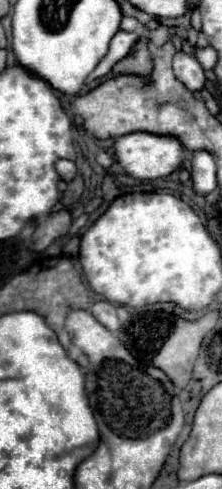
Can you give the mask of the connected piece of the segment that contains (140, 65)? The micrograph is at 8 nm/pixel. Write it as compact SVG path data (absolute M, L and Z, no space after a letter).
M139 41L135 45L135 49L113 67L113 75L151 77L151 73L153 73L153 57L151 57L149 45L145 41Z

